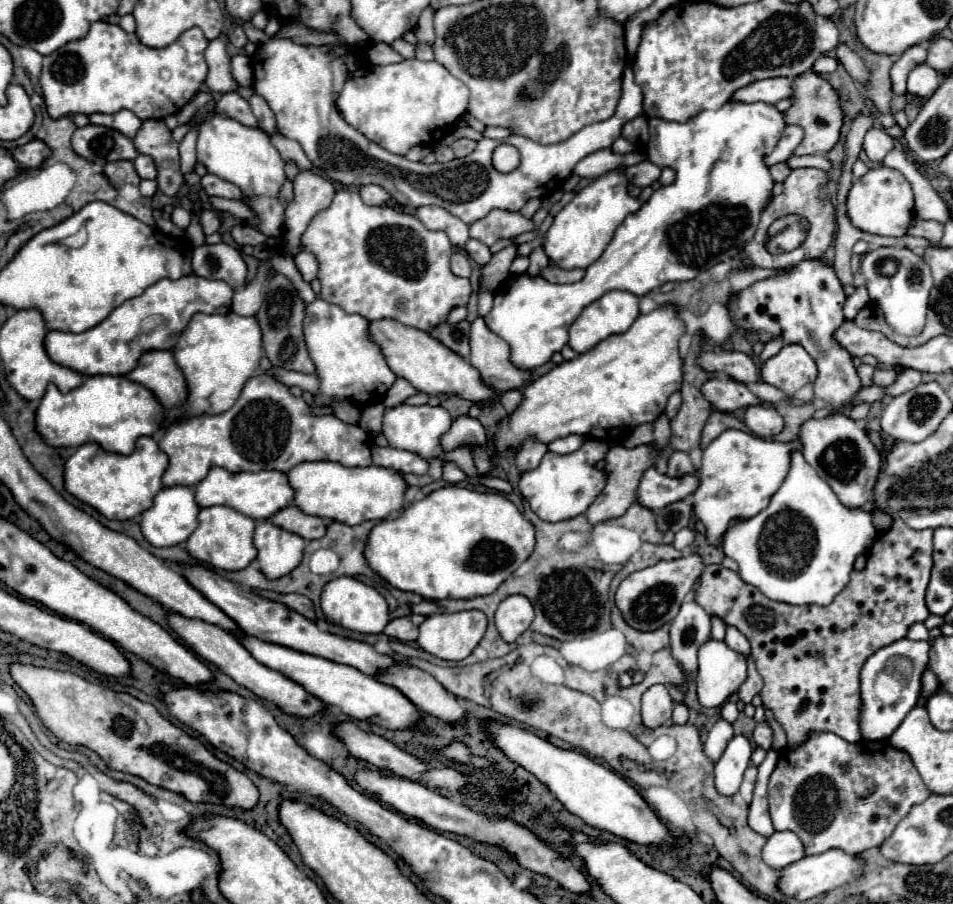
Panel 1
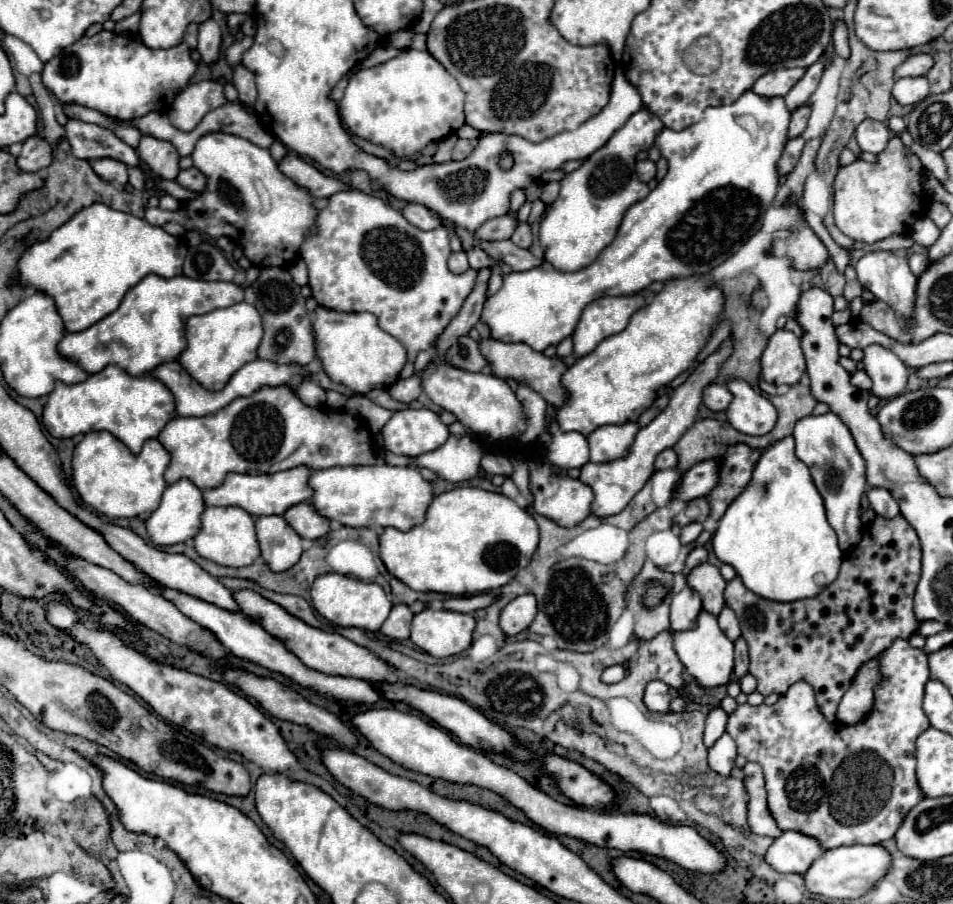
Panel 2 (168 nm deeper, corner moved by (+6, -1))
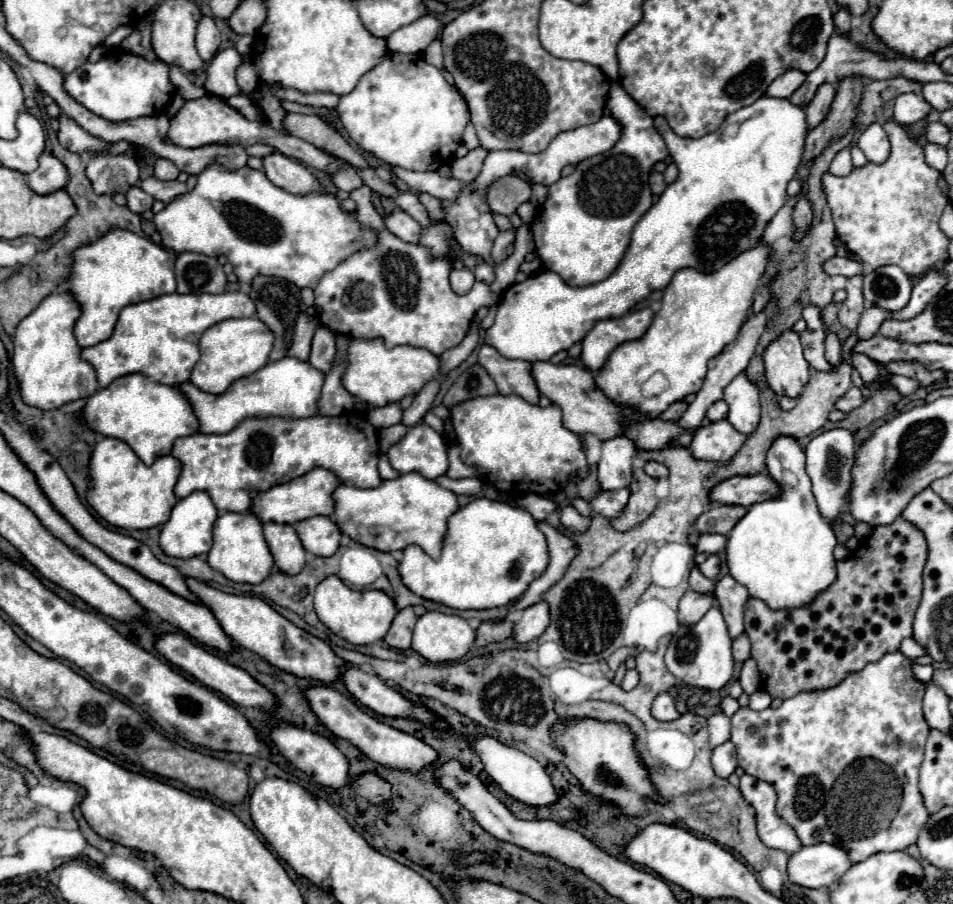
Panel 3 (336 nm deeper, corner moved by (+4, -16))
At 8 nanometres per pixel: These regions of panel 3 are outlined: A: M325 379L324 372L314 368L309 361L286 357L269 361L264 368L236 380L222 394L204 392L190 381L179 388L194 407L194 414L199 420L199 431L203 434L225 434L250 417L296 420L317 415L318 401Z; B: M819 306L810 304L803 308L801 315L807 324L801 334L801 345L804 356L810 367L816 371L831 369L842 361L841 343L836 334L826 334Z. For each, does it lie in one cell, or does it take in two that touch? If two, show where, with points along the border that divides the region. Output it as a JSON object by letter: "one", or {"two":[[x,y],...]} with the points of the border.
{"A":"one","B":{"two":[[827,334],[824,337],[824,357],[831,365]]}}

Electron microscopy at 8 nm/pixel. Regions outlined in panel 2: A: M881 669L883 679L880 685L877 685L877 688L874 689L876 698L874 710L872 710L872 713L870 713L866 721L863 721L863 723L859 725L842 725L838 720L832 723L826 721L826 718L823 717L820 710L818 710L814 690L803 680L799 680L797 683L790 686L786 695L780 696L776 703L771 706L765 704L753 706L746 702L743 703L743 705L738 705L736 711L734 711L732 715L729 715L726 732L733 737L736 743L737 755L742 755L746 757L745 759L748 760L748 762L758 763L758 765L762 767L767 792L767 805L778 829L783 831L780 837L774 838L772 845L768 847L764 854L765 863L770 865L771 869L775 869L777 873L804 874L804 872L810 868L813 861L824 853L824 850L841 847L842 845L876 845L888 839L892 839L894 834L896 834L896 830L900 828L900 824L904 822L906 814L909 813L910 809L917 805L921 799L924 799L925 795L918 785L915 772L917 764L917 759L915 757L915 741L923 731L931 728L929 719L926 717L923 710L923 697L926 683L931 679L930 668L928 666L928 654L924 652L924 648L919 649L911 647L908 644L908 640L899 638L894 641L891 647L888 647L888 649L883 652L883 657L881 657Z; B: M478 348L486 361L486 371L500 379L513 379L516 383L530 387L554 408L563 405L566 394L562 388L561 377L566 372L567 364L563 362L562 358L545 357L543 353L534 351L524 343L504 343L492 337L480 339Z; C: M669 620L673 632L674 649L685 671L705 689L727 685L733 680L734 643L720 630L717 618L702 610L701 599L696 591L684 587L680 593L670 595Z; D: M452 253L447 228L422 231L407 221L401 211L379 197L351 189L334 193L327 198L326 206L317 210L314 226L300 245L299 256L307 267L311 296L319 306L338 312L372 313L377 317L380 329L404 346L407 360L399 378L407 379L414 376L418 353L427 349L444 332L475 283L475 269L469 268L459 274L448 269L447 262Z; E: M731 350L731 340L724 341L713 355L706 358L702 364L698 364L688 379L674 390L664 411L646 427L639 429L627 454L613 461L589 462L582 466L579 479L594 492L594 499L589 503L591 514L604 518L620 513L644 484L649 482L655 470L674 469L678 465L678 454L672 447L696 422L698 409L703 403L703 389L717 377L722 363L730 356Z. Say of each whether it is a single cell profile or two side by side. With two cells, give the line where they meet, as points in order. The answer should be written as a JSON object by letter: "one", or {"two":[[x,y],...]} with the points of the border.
{"A":{"two":[[783,831],[789,829],[797,830],[811,836],[824,849]]},"B":"one","C":{"two":[[702,610],[697,615],[696,625],[693,628],[673,632]]},"D":"one","E":{"two":[[671,448],[664,448],[655,457],[655,469]]}}

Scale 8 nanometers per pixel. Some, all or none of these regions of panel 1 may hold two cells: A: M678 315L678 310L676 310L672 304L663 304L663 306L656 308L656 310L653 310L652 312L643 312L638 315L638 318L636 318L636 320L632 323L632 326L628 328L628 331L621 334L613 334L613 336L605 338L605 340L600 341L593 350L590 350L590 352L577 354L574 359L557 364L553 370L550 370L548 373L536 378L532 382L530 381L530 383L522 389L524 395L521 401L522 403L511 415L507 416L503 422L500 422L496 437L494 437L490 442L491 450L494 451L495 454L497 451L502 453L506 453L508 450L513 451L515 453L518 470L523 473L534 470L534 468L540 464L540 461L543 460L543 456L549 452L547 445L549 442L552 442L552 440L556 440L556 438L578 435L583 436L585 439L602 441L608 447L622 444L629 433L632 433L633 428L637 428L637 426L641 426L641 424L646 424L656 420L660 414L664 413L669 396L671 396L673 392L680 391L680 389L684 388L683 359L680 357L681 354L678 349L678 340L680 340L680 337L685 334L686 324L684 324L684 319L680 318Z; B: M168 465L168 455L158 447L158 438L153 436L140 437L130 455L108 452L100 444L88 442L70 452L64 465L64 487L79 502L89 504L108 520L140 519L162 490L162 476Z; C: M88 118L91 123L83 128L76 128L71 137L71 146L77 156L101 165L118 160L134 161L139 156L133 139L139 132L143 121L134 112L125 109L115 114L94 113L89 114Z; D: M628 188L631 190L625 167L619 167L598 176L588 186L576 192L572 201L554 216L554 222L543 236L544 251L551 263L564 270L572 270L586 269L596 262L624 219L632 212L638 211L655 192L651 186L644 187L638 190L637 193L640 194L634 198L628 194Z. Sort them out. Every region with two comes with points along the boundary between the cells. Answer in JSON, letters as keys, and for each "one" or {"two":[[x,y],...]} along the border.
{"A":{"two":[[547,444],[529,436],[514,451]]},"B":"one","C":{"two":[[91,123],[112,127],[132,139]]},"D":"one"}

